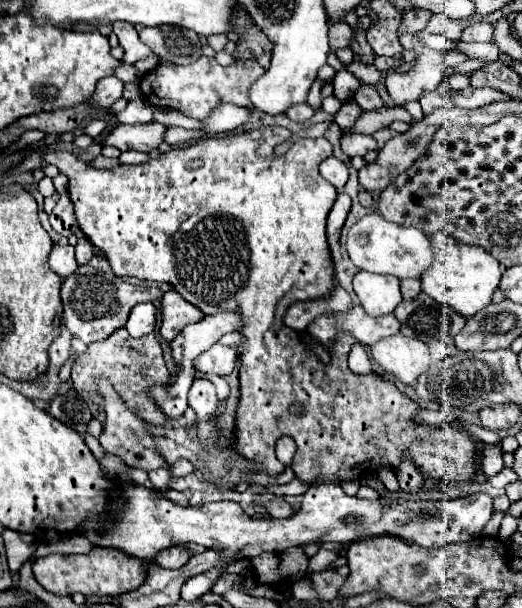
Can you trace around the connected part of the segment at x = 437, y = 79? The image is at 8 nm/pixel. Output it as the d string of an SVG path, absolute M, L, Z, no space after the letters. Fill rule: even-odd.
M410 34L400 36L400 42L406 50L416 52L416 60L410 72L388 76L386 90L398 106L404 106L408 100L418 100L422 94L436 90L444 82L448 74L448 66L440 50L426 46L416 36L410 36Z

